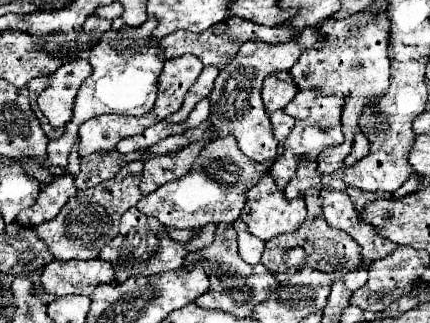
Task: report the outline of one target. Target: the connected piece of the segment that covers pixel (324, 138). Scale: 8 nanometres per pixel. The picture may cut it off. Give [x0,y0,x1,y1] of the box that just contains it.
[270,90,344,188]

